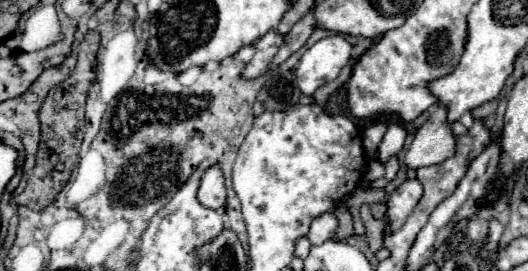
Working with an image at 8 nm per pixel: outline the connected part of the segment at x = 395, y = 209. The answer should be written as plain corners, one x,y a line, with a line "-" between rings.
412,178
402,182
386,200
386,214
384,214
384,236
396,232
400,224
408,218
408,214
414,210
422,196
422,184

